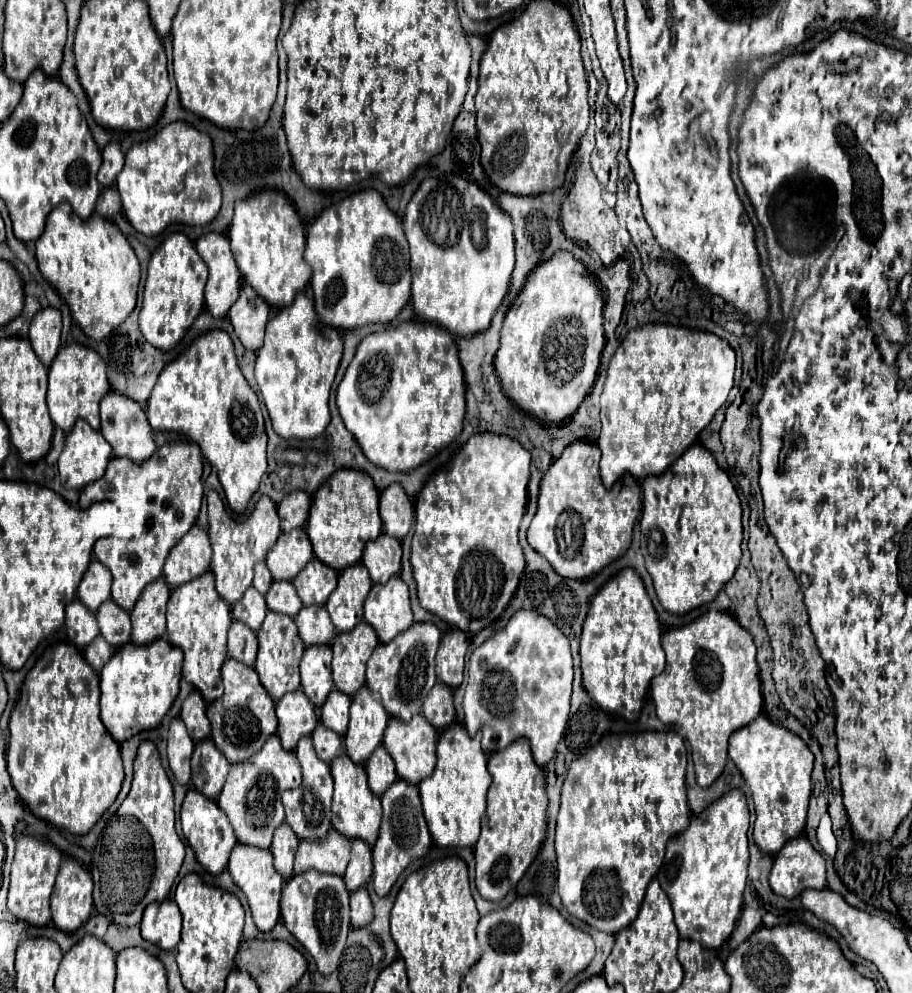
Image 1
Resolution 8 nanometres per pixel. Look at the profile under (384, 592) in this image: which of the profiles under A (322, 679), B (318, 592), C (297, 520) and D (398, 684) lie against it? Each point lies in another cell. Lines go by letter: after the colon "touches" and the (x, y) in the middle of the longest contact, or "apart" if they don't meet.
A: apart
B: apart
C: apart
D: touches (397, 634)

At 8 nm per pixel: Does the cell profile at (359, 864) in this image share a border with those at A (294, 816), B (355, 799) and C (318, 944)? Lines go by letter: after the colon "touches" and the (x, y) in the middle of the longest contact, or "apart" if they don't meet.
A: apart
B: touches (362, 840)
C: touches (345, 884)

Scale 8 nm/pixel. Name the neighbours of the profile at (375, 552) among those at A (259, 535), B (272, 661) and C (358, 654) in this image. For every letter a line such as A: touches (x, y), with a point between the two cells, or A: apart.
A: apart
B: apart
C: apart

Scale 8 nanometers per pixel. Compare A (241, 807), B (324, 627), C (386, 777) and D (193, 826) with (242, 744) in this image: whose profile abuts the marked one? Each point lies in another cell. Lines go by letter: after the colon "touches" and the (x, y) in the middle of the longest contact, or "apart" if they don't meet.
A: touches (255, 752)
B: apart
C: apart
D: apart

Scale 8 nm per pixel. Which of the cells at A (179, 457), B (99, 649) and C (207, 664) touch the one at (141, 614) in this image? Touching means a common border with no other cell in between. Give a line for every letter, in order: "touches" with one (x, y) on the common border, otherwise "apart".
A: touches (142, 591)
B: apart
C: touches (165, 612)

